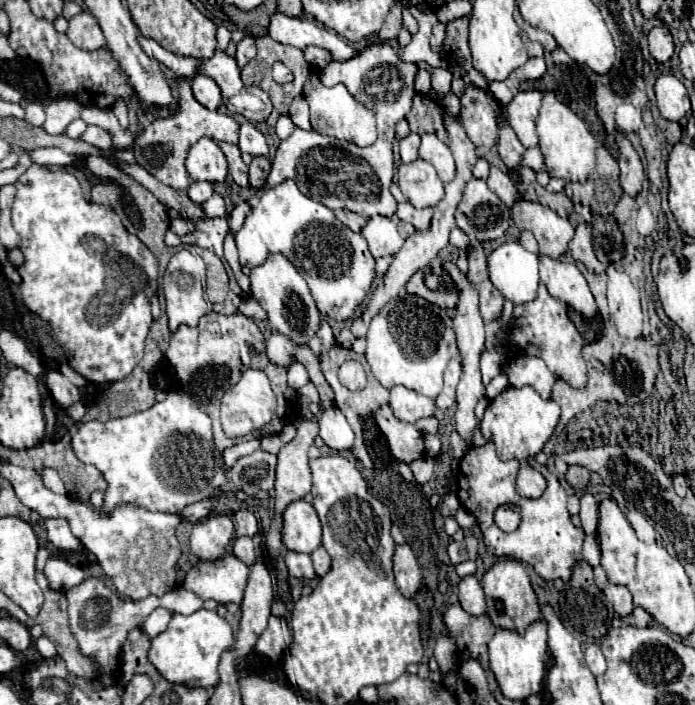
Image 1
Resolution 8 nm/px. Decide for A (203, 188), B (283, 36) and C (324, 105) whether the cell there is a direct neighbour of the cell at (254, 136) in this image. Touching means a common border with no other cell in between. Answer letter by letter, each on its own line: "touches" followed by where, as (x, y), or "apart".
A: apart
B: apart
C: apart

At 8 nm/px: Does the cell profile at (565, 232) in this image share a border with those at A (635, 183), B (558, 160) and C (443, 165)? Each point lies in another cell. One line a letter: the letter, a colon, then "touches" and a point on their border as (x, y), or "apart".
A: apart
B: apart
C: apart

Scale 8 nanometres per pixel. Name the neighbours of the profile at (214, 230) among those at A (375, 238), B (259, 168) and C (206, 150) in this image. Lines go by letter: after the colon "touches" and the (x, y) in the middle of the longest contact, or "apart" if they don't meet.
A: apart
B: apart
C: apart

